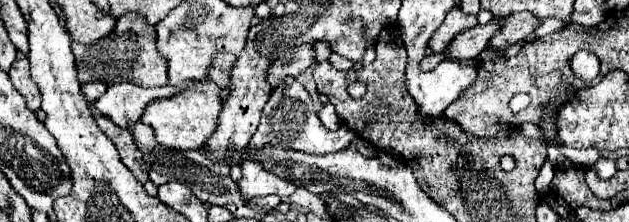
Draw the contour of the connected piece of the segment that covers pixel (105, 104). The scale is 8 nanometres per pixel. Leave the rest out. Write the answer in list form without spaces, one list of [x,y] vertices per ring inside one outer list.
[[[189,80],[179,86],[167,84],[167,86],[157,86],[157,88],[141,88],[131,82],[119,82],[119,84],[109,86],[107,92],[97,100],[97,110],[105,114],[107,118],[111,118],[117,126],[127,128],[129,122],[137,122],[141,118],[141,114],[151,102],[173,98],[185,92],[187,88],[191,88],[193,84],[197,82]]]

